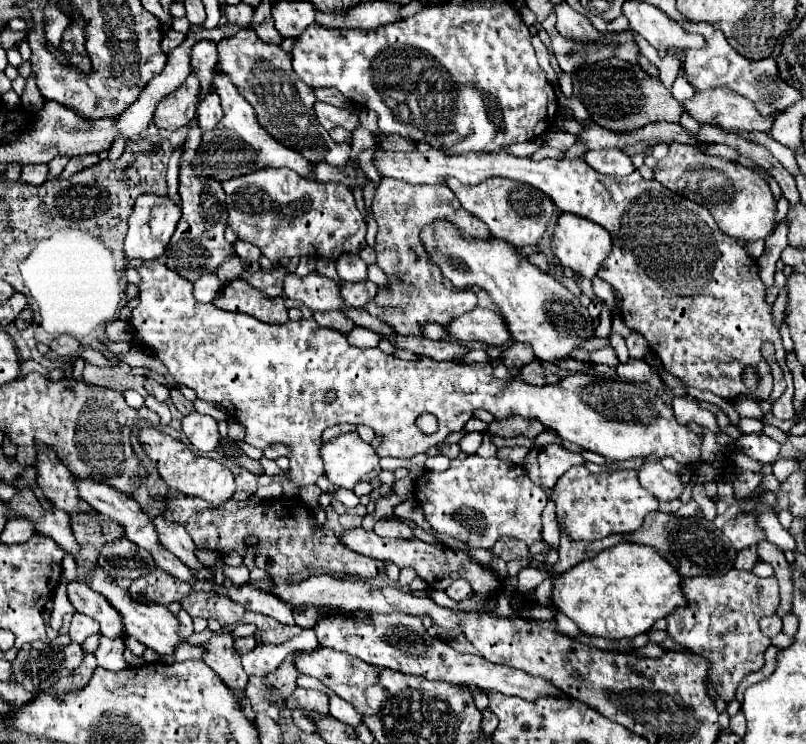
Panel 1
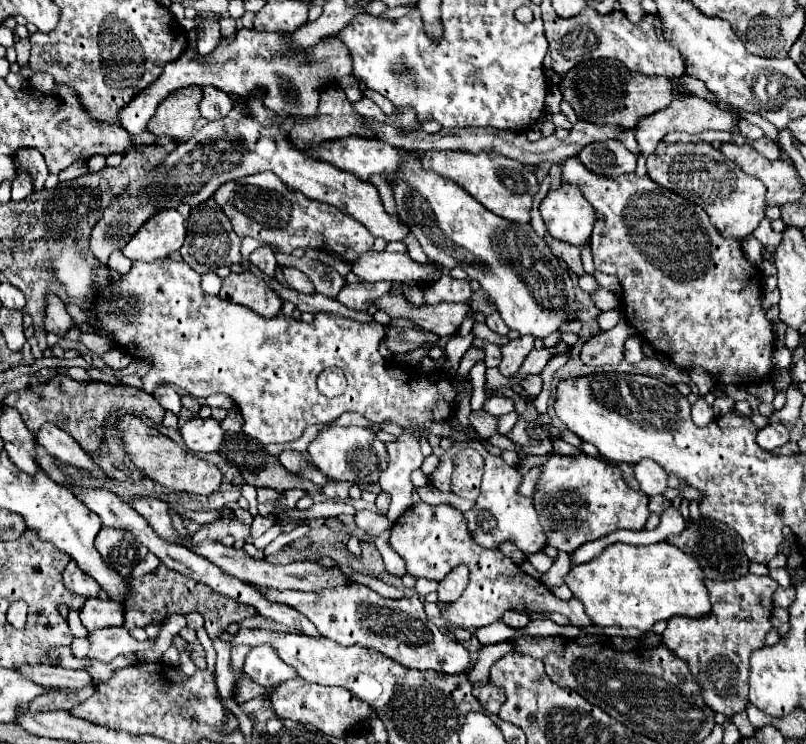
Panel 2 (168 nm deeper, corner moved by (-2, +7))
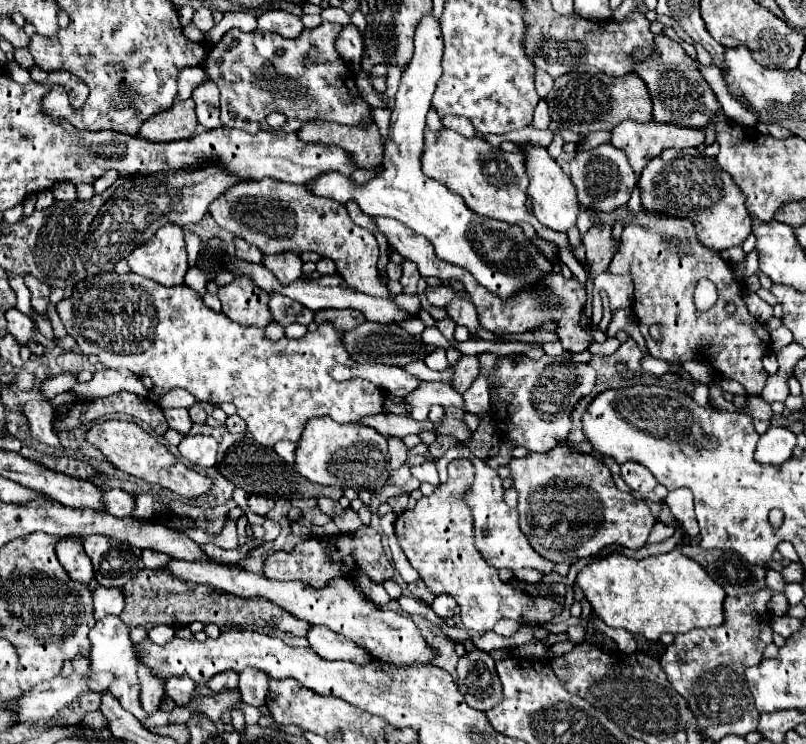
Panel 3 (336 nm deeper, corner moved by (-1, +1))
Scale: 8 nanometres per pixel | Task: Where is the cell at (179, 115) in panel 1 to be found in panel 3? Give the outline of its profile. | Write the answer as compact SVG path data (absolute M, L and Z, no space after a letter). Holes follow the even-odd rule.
M175 101L169 111L163 111L159 115L151 115L147 123L141 125L139 135L147 141L165 143L165 141L179 141L193 137L197 127L197 115L195 115L195 101Z

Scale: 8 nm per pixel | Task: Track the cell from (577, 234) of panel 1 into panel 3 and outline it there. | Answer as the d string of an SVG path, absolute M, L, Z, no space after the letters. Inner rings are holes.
M521 145L521 149L527 153L525 155L525 167L527 167L527 175L529 175L529 187L527 193L533 199L533 215L537 217L537 221L553 231L561 231L567 233L575 221L577 215L581 213L581 205L577 201L575 195L575 185L571 183L571 177L557 165L557 161L547 153L545 147L541 145Z

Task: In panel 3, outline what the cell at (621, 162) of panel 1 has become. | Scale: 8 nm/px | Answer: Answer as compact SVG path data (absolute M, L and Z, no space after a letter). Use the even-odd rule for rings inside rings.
M609 143L599 145L591 151L579 151L571 161L571 181L577 187L579 203L597 211L613 211L615 207L629 201L631 191L637 183L637 175L627 163L627 155Z

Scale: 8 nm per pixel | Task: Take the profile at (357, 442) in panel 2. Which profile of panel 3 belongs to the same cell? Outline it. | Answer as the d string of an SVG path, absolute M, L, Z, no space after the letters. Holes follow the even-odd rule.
M329 417L311 419L297 443L295 469L313 483L351 487L355 491L373 491L389 479L387 439L371 427L359 423L335 423Z

